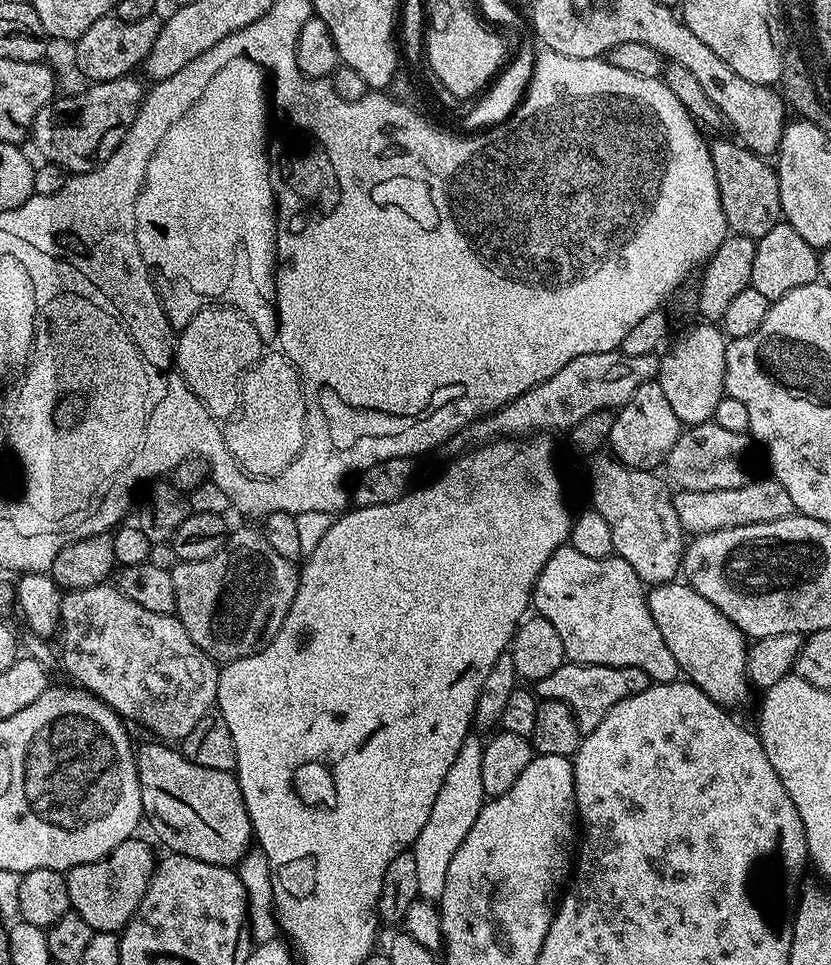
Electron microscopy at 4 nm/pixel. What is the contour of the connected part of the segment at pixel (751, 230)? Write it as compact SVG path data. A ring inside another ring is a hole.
M732 138L716 141L713 139L708 149L710 150L710 162L714 162L714 178L718 186L722 214L726 214L729 229L737 236L748 236L754 241L761 240L763 236L770 234L770 230L774 230L774 226L782 220L780 187L775 167L765 157L757 156L756 153Z

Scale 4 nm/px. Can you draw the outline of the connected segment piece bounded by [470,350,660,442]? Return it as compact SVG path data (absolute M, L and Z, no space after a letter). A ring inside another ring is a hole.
M619 350L614 352L599 352L598 354L582 354L578 358L574 358L574 362L566 362L566 366L562 366L562 370L558 370L558 374L554 374L554 378L546 378L546 382L534 386L529 392L523 392L518 398L511 400L511 402L504 408L499 408L495 414L489 415L487 418L472 421L470 425L470 433L472 432L472 436L476 439L476 442L487 442L493 438L524 438L529 434L548 434L558 431L559 428L562 428L562 430L569 430L576 423L581 422L582 419L586 418L588 414L592 414L595 411L602 411L604 409L619 410L620 407L631 398L634 394L634 390L638 390L638 386L642 386L646 382L657 379L659 374L660 356L655 352L651 352L650 354L630 354L629 356L627 356L625 352Z

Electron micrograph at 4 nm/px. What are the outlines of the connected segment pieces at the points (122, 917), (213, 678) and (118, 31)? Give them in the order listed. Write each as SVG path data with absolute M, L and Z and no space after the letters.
M133 838L114 846L114 850L110 850L110 854L101 860L68 869L66 879L71 911L86 918L93 933L119 933L132 921L136 908L150 886L150 878L156 871L157 863L157 857L152 857L151 846L144 840Z
M111 583L95 584L89 588L74 588L65 591L61 595L60 627L58 629L59 640L60 648L58 644L58 652L59 655L60 652L64 655L64 668L76 679L73 681L79 687L83 688L85 692L91 692L92 695L97 696L102 703L111 706L125 721L131 722L133 720L134 723L141 724L144 728L149 728L156 735L153 737L159 738L161 741L179 742L184 740L186 734L190 734L190 730L194 730L194 726L198 726L198 722L202 722L202 718L213 711L216 703L216 695L218 694L218 678L220 677L220 668L217 661L210 659L198 646L194 646L190 634L186 634L182 622L177 620L175 615L146 610L146 606L138 606L138 602L126 598L126 594L119 592Z
M115 14L98 18L98 22L94 22L94 26L90 26L90 30L86 30L74 44L76 68L85 76L85 81L117 80L119 76L139 69L154 46L154 38L158 38L162 23L158 17L153 14L142 18L142 22L122 22Z

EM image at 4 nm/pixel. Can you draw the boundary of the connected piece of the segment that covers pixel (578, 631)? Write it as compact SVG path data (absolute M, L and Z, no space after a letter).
M571 546L560 548L548 559L546 566L542 570L542 574L536 578L536 587L532 590L532 604L536 608L535 611L543 616L546 622L550 622L550 626L554 626L554 630L558 630L558 638L562 638L562 650L565 657L571 663L601 664L602 666L634 666L638 670L645 672L649 681L657 684L670 684L674 680L681 679L682 673L678 662L674 662L674 654L670 654L670 650L666 646L666 641L662 639L658 625L654 622L654 618L650 614L646 585L643 580L638 578L638 574L634 574L630 562L626 562L622 557L613 554L606 558L586 558L586 554L578 554L578 550L574 550Z

